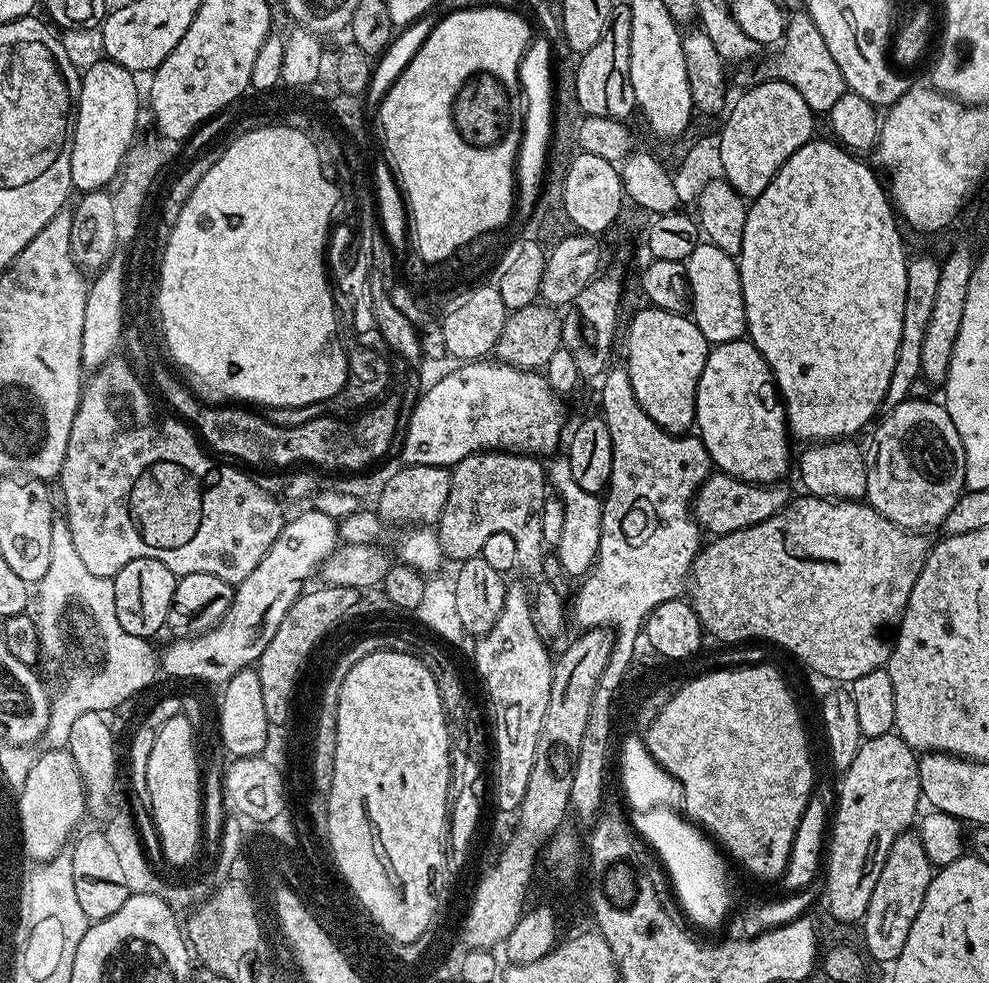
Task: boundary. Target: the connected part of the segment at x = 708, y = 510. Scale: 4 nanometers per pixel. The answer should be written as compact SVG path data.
M719 470L713 471L702 482L694 497L694 515L697 524L713 537L725 536L734 530L742 530L781 512L788 504L790 493L783 483L751 484Z

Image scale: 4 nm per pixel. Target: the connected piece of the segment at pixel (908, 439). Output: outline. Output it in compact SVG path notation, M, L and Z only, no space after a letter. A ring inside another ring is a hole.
M929 398L927 400L907 399L901 402L898 407L891 409L887 413L888 417L881 422L880 425L875 425L876 433L872 436L872 456L867 457L866 463L868 469L866 470L866 490L868 495L866 497L867 503L871 504L873 508L878 509L887 520L894 522L899 528L905 530L924 530L920 528L937 528L943 525L946 514L950 514L950 510L958 502L961 492L965 491L964 486L964 447L962 446L962 438L958 438L958 430L954 430L954 422L950 418L948 409L944 407L943 403L934 402L935 399Z

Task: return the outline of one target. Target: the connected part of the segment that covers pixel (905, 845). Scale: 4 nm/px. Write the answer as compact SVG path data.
M912 830L902 833L894 846L890 846L890 854L886 854L886 866L882 866L878 886L874 886L874 894L870 894L870 906L866 906L862 921L863 947L871 959L873 956L878 963L891 965L900 957L906 938L910 938L910 926L914 926L914 918L918 918L918 910L922 910L933 875L932 863L926 858L919 835Z

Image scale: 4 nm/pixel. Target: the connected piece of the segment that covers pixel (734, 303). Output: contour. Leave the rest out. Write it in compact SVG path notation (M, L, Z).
M700 242L692 249L686 261L688 291L690 293L690 319L708 340L709 345L725 344L741 339L748 323L742 298L742 282L737 261L718 246Z

